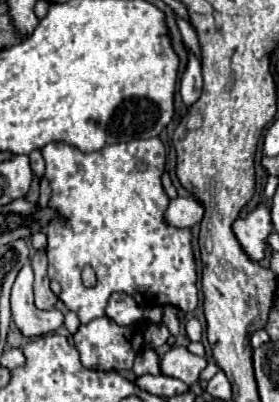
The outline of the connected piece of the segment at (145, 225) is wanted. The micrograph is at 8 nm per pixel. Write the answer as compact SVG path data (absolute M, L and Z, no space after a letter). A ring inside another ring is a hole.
M159 138L131 140L127 144L105 146L103 150L85 154L75 146L59 146L59 142L47 144L43 150L45 178L49 180L53 194L49 204L61 214L47 230L47 258L49 278L57 280L63 288L61 300L73 312L77 312L81 324L91 322L105 314L107 300L113 292L125 292L141 308L151 306L177 306L183 312L193 312L197 306L197 272L191 250L191 232L167 226L163 212L169 206L169 198L161 186L161 174L165 170L165 148ZM89 264L97 274L97 286L85 288L81 282L81 270Z

